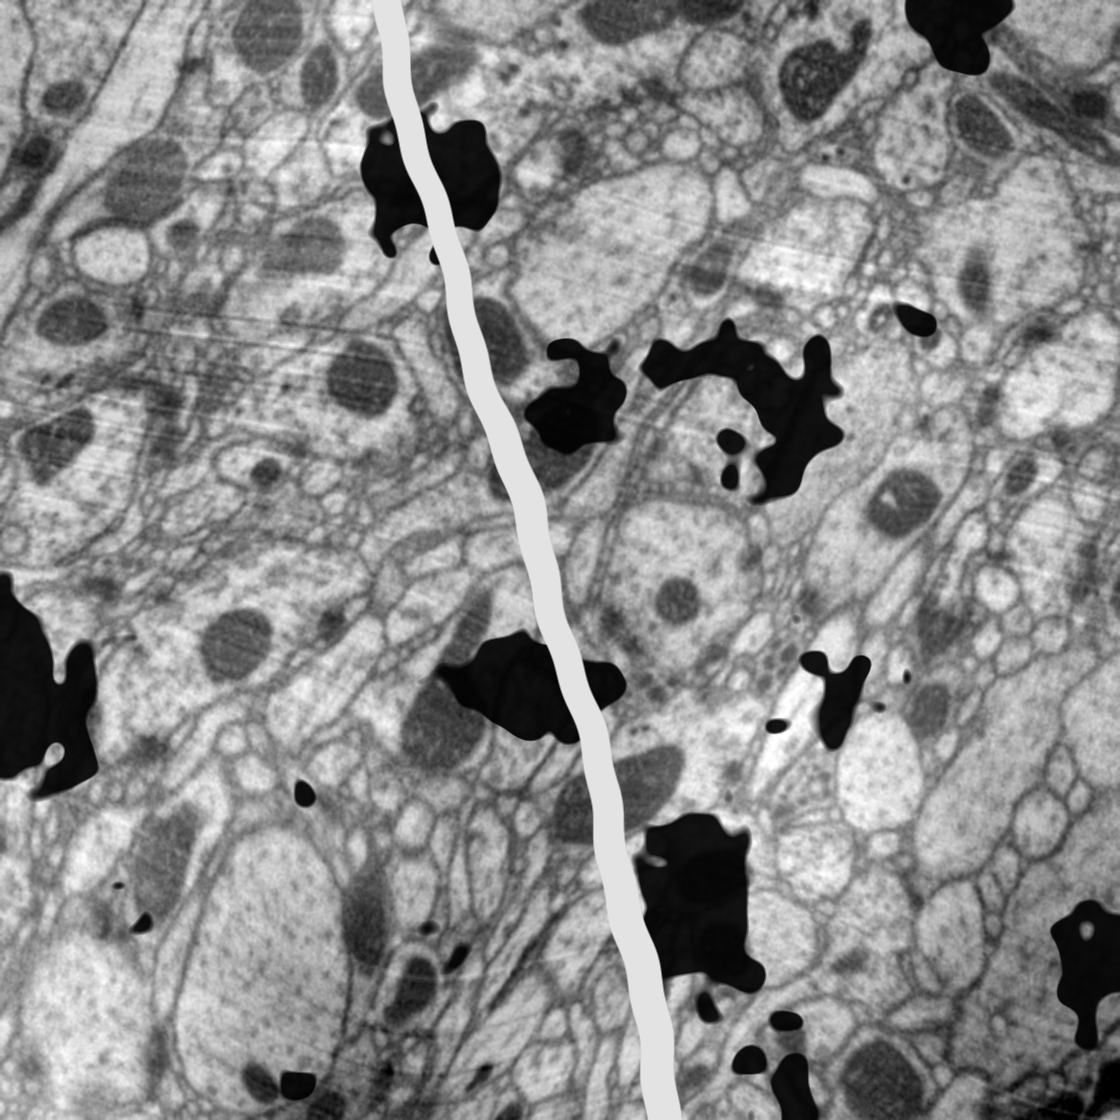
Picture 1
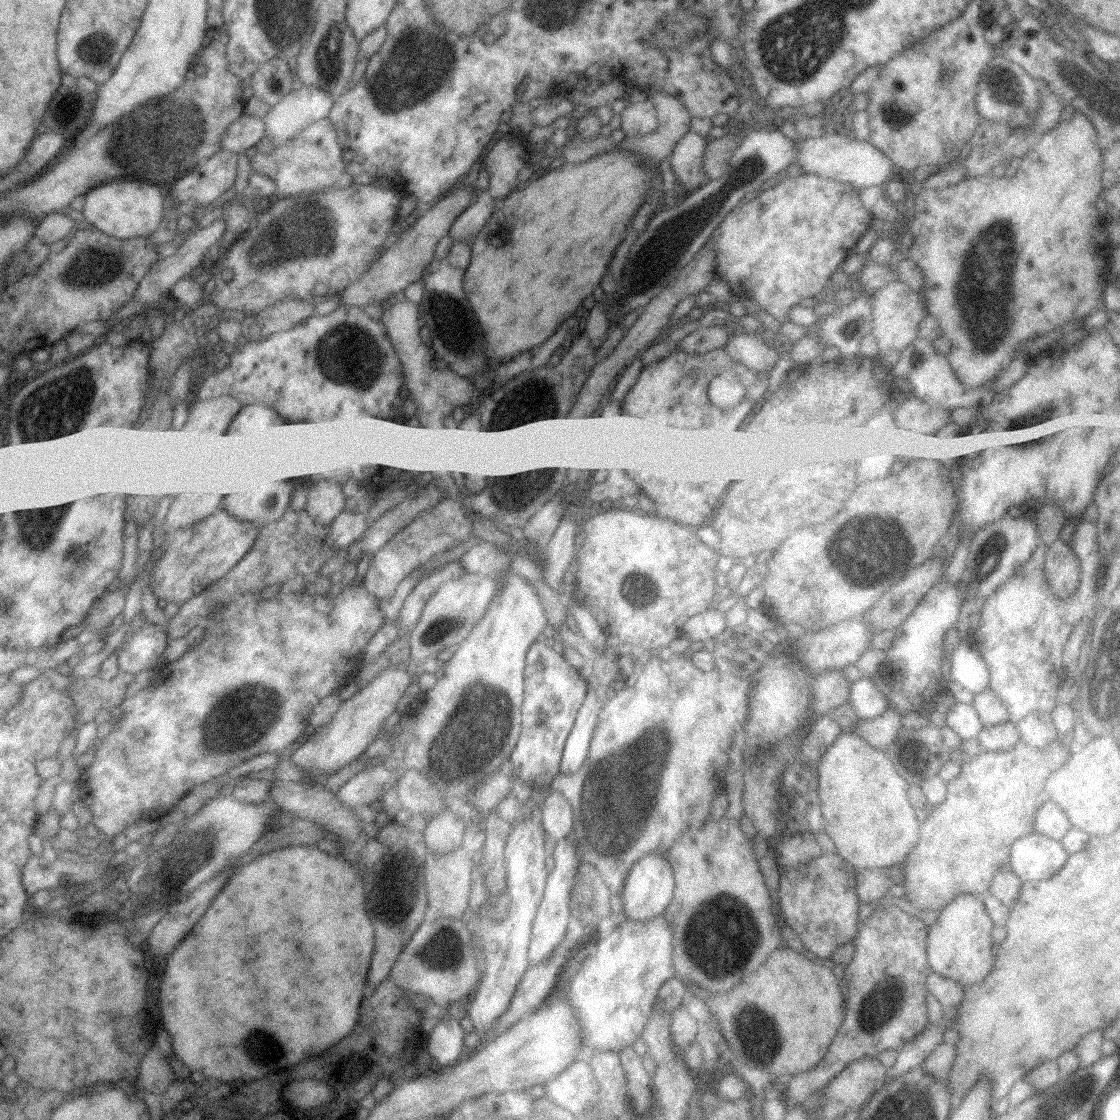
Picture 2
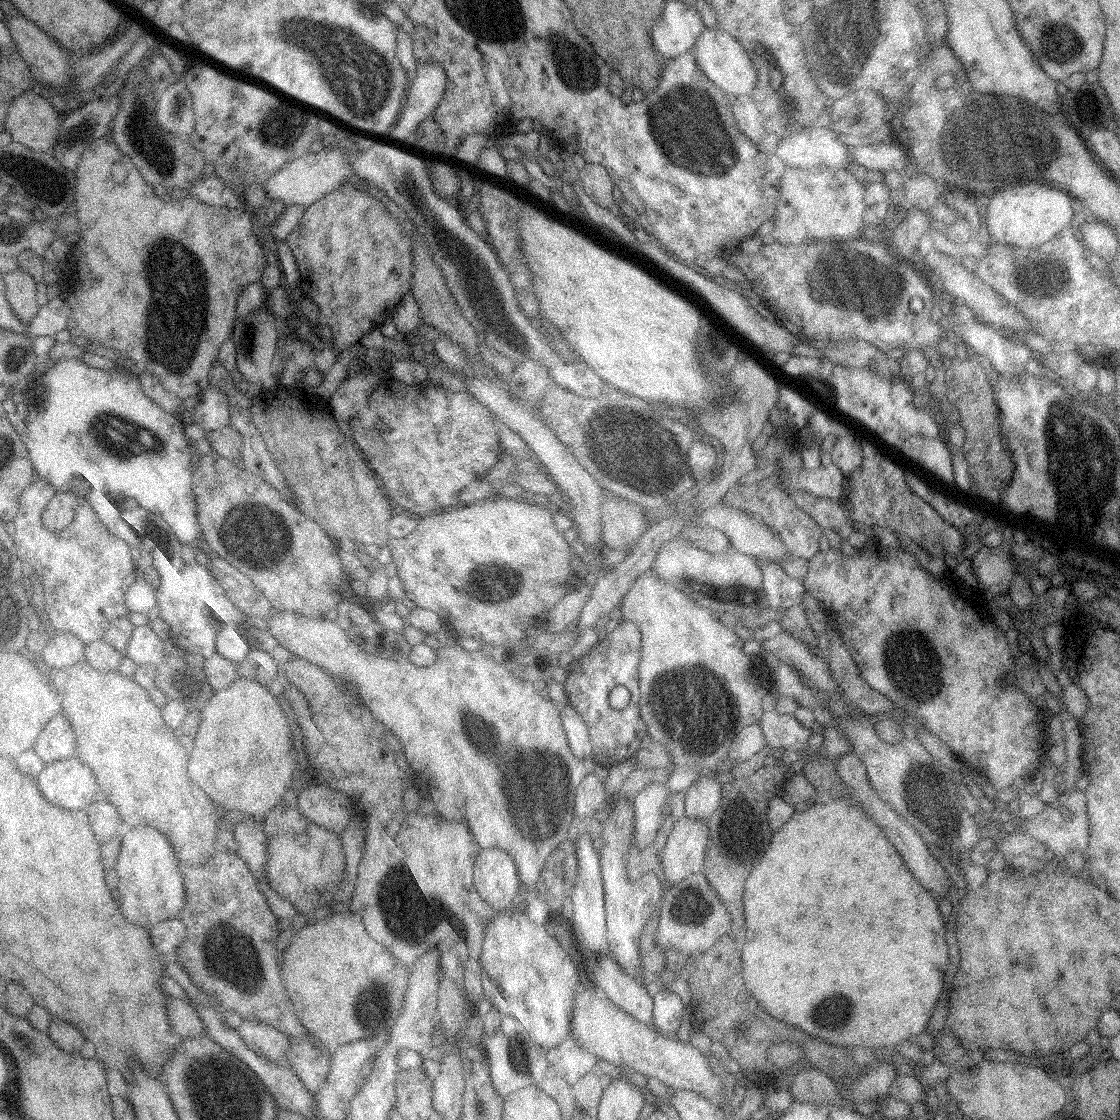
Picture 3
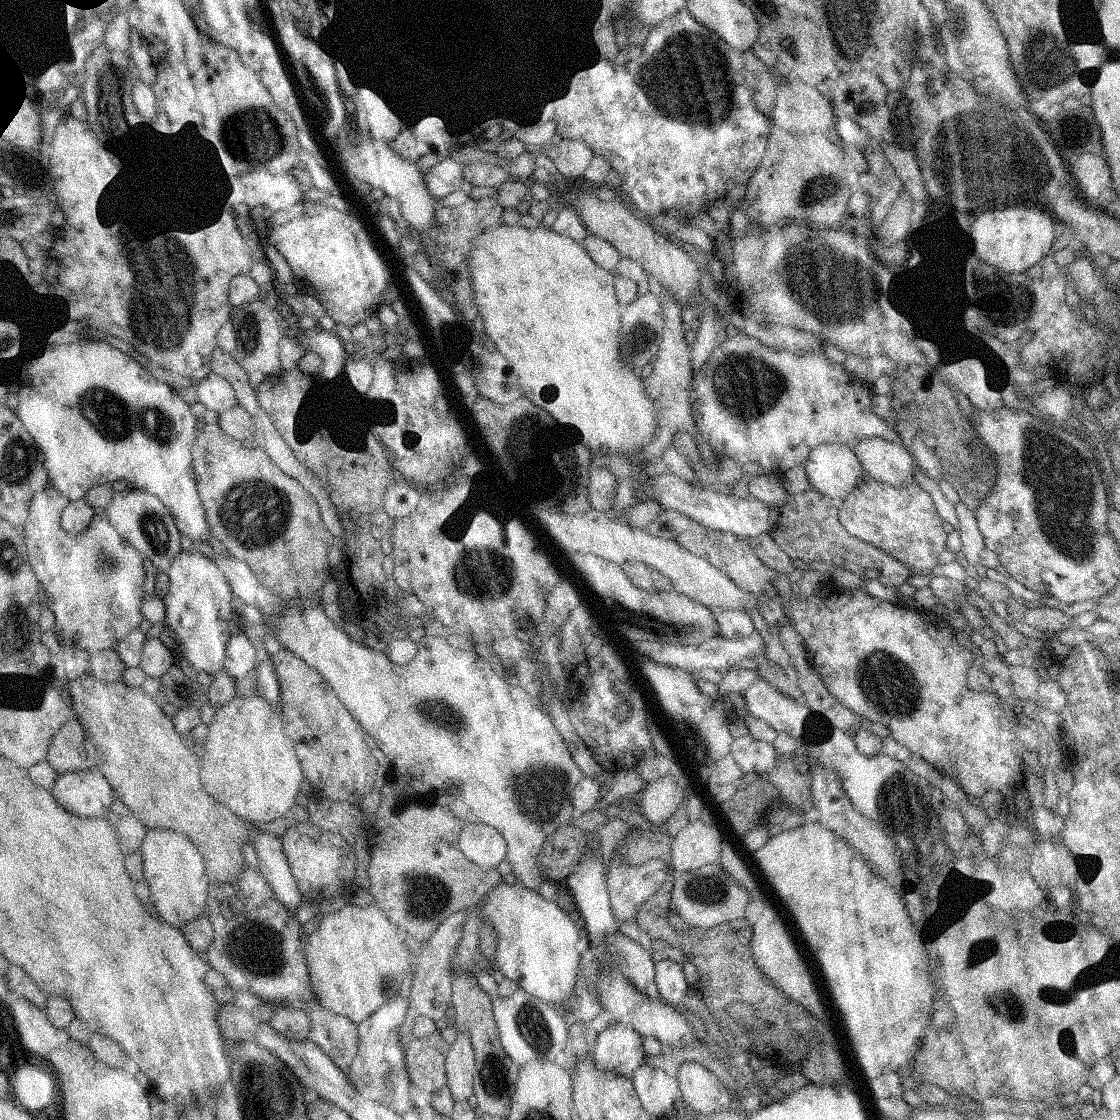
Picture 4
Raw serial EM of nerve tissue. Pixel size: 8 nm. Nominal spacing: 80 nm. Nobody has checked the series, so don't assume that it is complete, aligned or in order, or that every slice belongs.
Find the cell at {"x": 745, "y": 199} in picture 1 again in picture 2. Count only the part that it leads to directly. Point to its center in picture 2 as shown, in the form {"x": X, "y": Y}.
{"x": 687, "y": 157}

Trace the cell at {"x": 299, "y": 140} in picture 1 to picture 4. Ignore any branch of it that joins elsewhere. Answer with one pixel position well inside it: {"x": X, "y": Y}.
{"x": 798, "y": 107}

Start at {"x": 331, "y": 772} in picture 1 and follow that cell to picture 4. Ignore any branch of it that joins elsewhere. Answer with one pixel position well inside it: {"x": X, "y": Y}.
{"x": 753, "y": 757}

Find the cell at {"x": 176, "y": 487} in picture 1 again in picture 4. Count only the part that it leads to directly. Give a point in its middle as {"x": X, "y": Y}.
{"x": 887, "y": 462}

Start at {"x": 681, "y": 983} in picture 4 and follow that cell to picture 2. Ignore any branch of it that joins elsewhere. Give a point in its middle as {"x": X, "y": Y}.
{"x": 446, "y": 1043}

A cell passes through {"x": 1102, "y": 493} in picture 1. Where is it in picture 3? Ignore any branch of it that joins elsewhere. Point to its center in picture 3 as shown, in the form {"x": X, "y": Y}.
{"x": 60, "y": 509}

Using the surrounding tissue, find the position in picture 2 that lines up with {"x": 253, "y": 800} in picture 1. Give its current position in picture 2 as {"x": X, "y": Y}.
{"x": 270, "y": 833}

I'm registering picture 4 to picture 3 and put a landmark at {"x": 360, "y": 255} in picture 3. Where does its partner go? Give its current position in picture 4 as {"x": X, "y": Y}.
{"x": 350, "y": 259}

